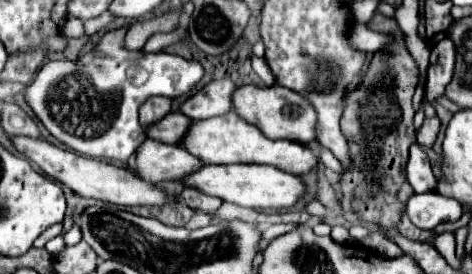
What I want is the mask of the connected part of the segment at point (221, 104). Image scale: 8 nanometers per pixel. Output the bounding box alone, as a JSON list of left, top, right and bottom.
[181,79,235,121]

